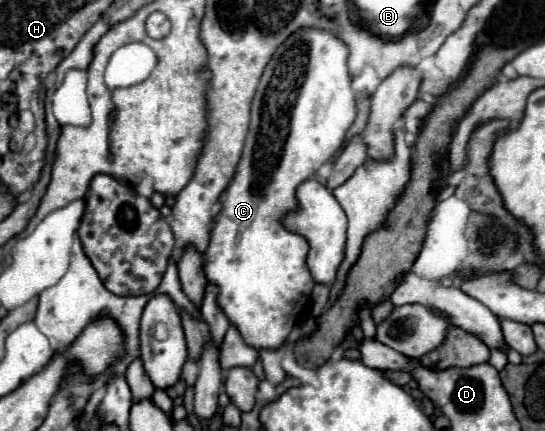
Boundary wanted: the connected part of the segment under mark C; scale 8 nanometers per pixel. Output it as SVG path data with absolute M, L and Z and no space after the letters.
M300 29L288 37L272 61L266 65L256 89L250 113L250 129L246 135L242 159L226 187L226 199L206 249L204 273L210 285L218 287L218 307L228 321L240 331L246 345L254 349L280 347L292 327L302 323L308 311L314 279L306 267L310 245L306 239L282 225L282 217L298 209L296 189L310 179L322 163L326 163L344 143L344 135L356 117L356 101L348 73L348 47L330 31Z

